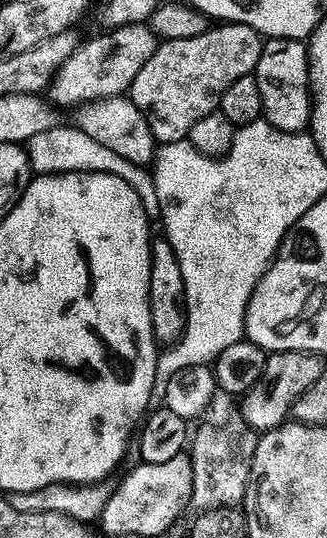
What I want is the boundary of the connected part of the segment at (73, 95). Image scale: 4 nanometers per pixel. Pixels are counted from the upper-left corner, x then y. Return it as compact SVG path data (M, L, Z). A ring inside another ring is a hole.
M148 23L122 25L103 33L105 35L96 35L93 39L85 38L58 68L46 92L53 104L72 107L91 99L125 94L131 88L134 77L138 77L138 69L150 61L158 46L158 37Z

